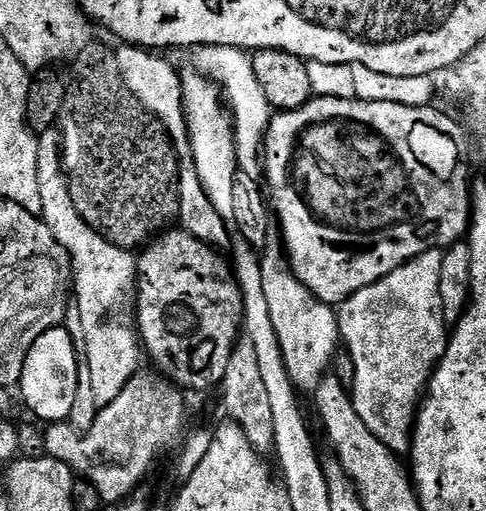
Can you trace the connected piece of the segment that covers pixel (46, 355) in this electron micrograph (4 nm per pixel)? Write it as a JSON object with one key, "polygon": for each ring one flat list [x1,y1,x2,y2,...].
{"polygon":[[64,326,59,328,51,328,46,330,46,334,42,334,42,338,38,338,38,342,34,342,34,346,30,346,30,350,26,354,26,362,22,366,22,378,18,385,18,396,24,404,33,412,37,421,43,422,45,425,58,424,68,420,71,407,74,405,75,387,78,386,78,368,81,357,76,355,75,343,71,340,70,334]]}

